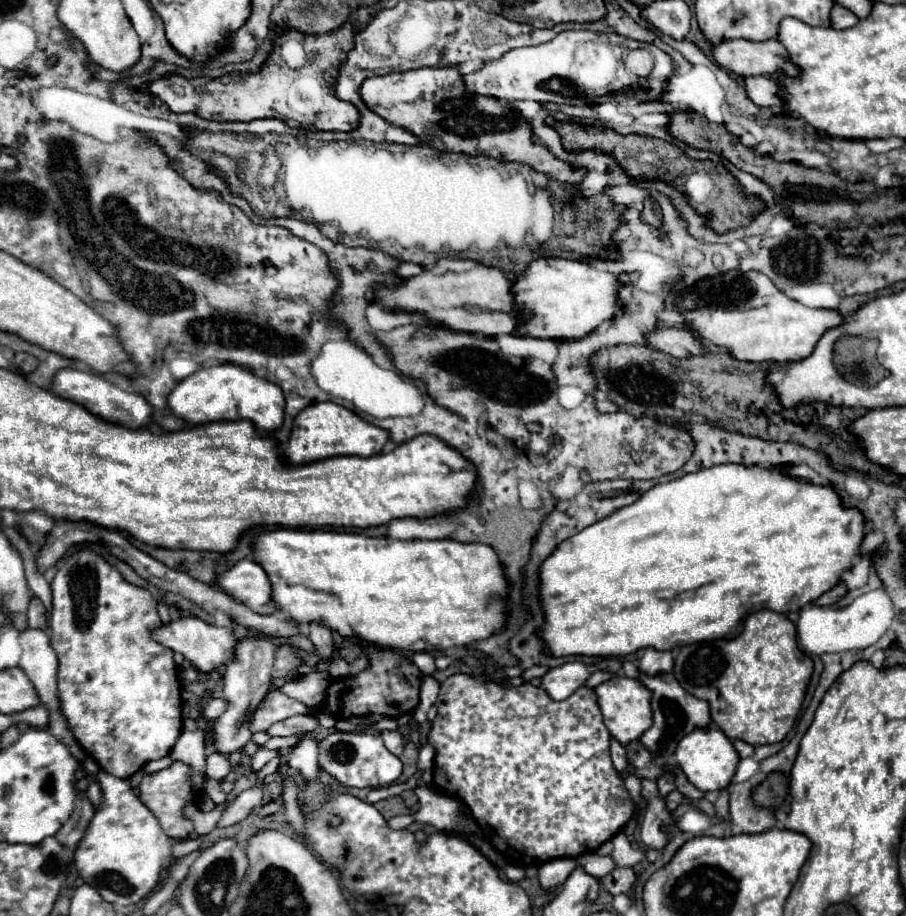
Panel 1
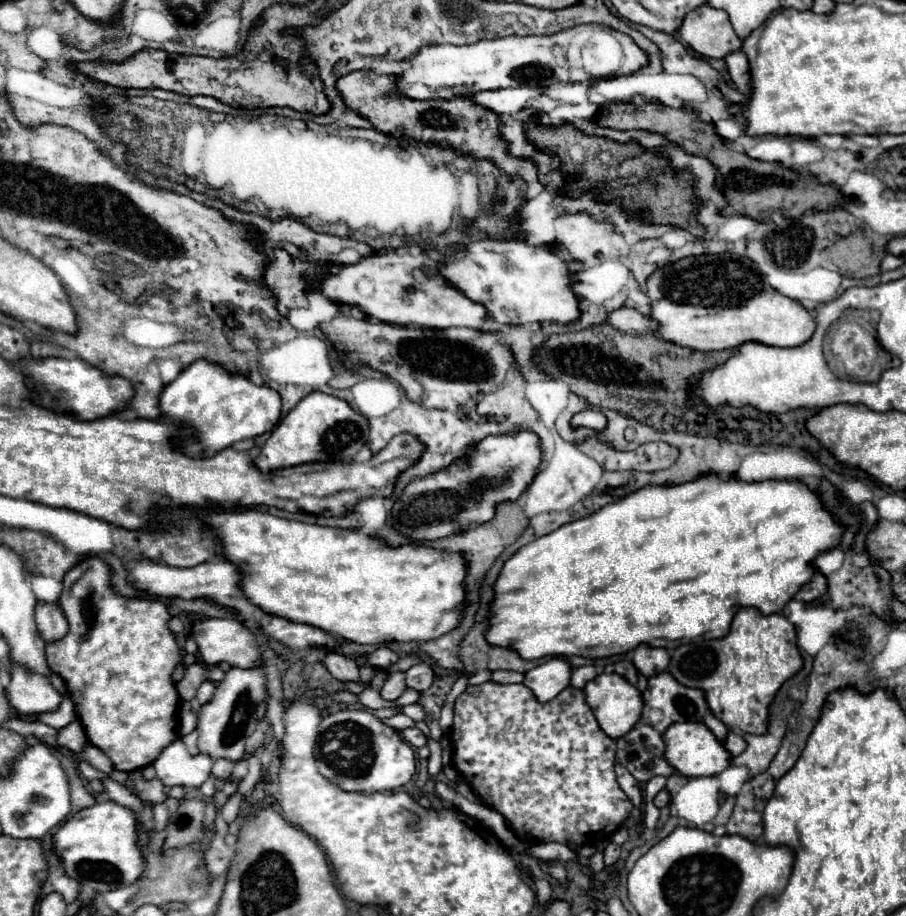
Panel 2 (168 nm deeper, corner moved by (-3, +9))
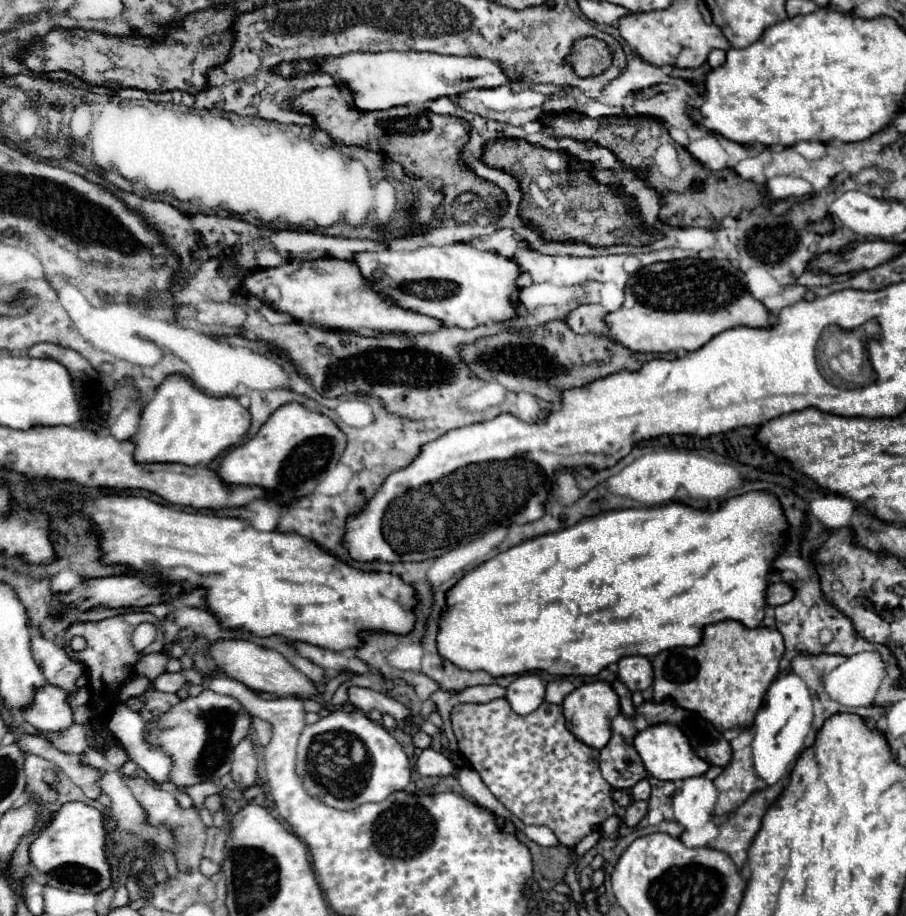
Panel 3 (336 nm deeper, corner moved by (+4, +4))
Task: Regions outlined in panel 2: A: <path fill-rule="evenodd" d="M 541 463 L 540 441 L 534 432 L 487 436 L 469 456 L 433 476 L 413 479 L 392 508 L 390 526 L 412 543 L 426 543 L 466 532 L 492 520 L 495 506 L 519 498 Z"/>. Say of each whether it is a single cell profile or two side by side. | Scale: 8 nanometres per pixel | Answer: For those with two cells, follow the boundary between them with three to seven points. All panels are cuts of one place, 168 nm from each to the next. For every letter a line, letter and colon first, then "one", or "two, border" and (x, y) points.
A: one

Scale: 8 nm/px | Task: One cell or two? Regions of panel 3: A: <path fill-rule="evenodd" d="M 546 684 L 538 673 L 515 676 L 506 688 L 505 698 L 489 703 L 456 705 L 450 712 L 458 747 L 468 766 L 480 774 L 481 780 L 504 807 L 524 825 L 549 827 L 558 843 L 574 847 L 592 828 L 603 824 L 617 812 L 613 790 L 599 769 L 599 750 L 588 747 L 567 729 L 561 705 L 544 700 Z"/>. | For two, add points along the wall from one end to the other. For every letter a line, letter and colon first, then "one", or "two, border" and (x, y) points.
A: two, border (505, 698), (508, 706), (520, 715), (528, 714), (544, 701)

